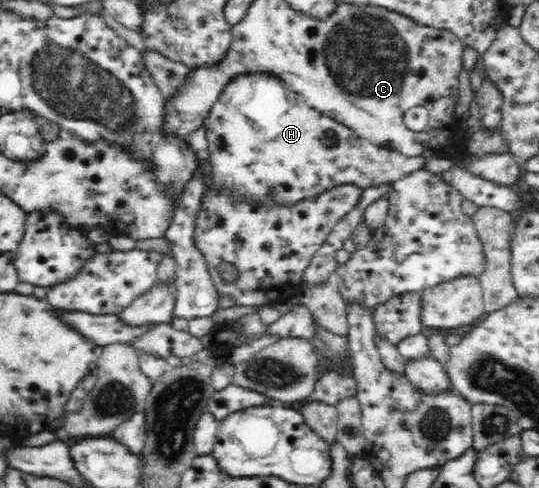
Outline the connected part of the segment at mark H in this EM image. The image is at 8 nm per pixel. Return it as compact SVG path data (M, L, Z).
M242 73L232 77L230 82L223 85L204 123L214 184L218 190L226 188L238 198L248 196L252 200L276 200L281 204L315 196L322 190L345 183L359 188L390 184L407 173L422 169L426 161L422 156L408 157L391 147L374 145L357 135L350 126L308 105L302 94L292 93L286 82L270 73Z

